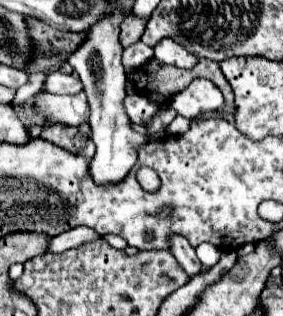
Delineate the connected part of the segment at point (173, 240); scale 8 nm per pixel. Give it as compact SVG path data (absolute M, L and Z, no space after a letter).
M171 234L169 236L169 252L175 256L175 260L179 262L179 266L189 274L197 274L201 268L199 258L195 256L195 248L189 244L189 240L185 240L185 236L181 234Z

